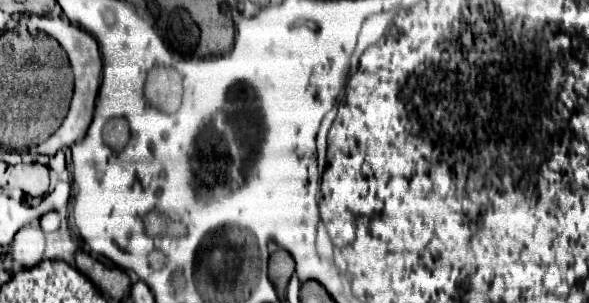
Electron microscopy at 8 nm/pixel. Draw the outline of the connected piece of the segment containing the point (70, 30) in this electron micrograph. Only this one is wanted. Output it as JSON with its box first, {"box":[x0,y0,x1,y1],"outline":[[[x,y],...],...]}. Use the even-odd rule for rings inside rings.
{"box":[32,17,102,155],"outline":[[[32,17],[32,23],[36,29],[48,33],[50,37],[54,37],[62,49],[66,51],[70,65],[72,65],[72,73],[74,73],[74,95],[70,101],[70,109],[68,115],[64,117],[62,125],[56,129],[56,133],[52,133],[44,143],[40,143],[36,147],[38,153],[44,155],[54,155],[56,151],[60,151],[62,147],[70,147],[72,143],[80,141],[86,135],[88,125],[92,123],[92,115],[94,115],[94,103],[96,103],[96,95],[98,95],[98,87],[100,87],[100,77],[102,77],[102,59],[100,59],[100,47],[94,39],[94,35],[90,35],[88,31],[84,31],[82,27],[76,27],[72,23],[66,23],[58,17]]]}

